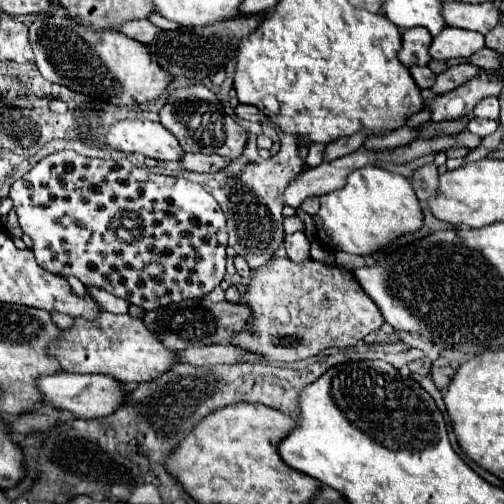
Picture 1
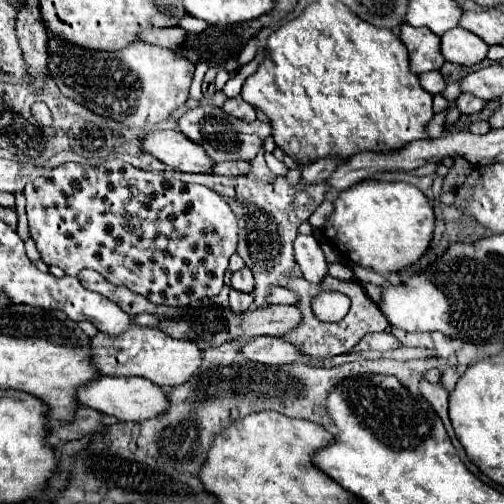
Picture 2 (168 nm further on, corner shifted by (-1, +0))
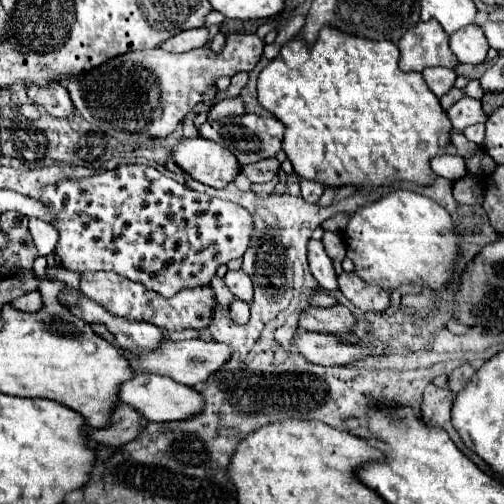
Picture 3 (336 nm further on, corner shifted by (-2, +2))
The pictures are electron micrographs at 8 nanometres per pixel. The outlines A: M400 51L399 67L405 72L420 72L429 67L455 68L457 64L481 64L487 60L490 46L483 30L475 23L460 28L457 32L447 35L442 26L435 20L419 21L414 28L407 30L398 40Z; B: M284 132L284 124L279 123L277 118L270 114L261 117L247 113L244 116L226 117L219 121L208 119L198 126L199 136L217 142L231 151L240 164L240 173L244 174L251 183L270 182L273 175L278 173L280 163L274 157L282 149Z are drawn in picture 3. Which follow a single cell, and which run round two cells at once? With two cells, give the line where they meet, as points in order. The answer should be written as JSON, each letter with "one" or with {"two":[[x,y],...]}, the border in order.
{"A":{"two":[[449,35],[447,38],[448,46],[459,63]]},"B":{"two":[[273,157],[258,159],[251,163],[240,165]]}}

